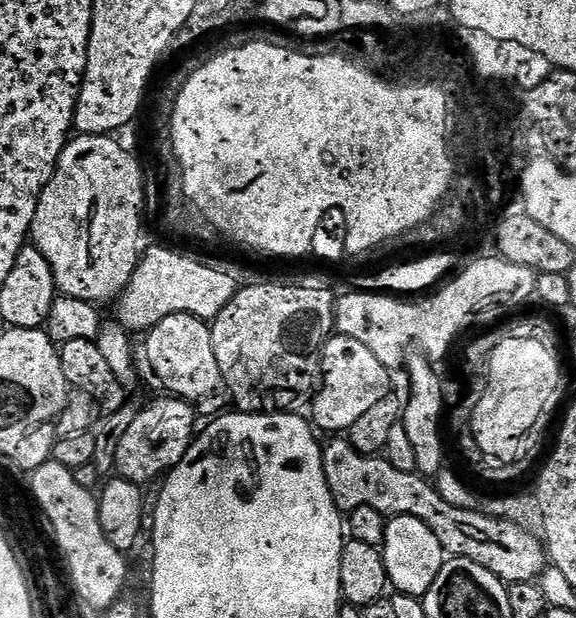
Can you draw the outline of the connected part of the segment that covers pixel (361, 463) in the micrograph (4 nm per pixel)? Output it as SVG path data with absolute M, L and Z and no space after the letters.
M332 439L329 445L323 446L324 470L326 471L326 483L330 487L330 495L334 503L340 509L341 514L353 513L358 507L374 507L374 511L384 514L385 518L413 517L422 519L434 535L438 535L438 543L442 543L445 554L448 557L465 557L494 574L498 580L513 585L523 581L536 581L545 569L550 565L546 545L543 540L536 538L529 531L516 525L514 521L492 517L483 511L475 509L463 509L451 506L442 499L442 495L436 490L435 484L427 476L419 472L407 473L398 471L383 456L360 453L351 445L348 439Z

